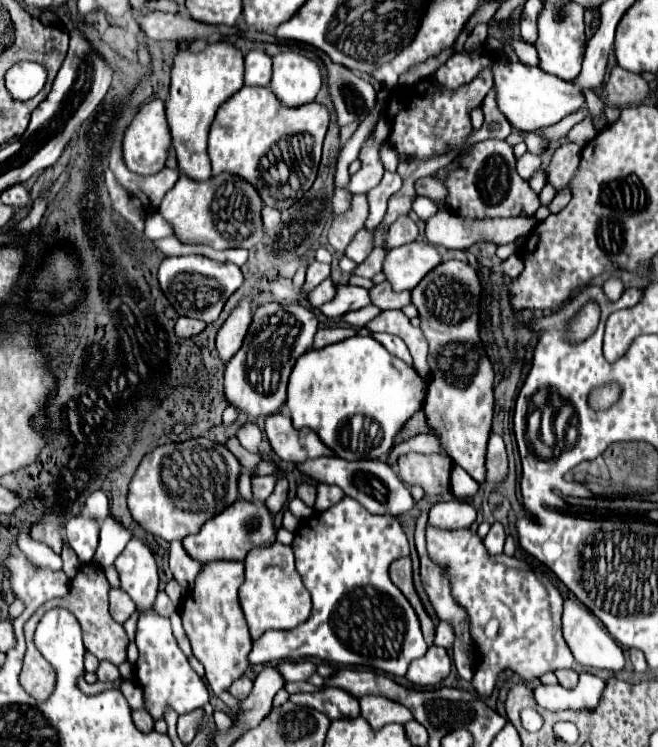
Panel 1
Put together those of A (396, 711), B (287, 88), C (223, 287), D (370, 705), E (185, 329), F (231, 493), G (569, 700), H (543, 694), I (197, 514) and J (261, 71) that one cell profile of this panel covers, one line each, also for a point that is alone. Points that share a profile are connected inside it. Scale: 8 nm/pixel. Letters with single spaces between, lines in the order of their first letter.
A D
B
C
E
F I
G H
J

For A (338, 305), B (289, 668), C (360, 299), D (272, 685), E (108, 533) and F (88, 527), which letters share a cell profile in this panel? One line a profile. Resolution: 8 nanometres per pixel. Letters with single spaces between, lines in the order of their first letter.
A C
B
D
E
F

